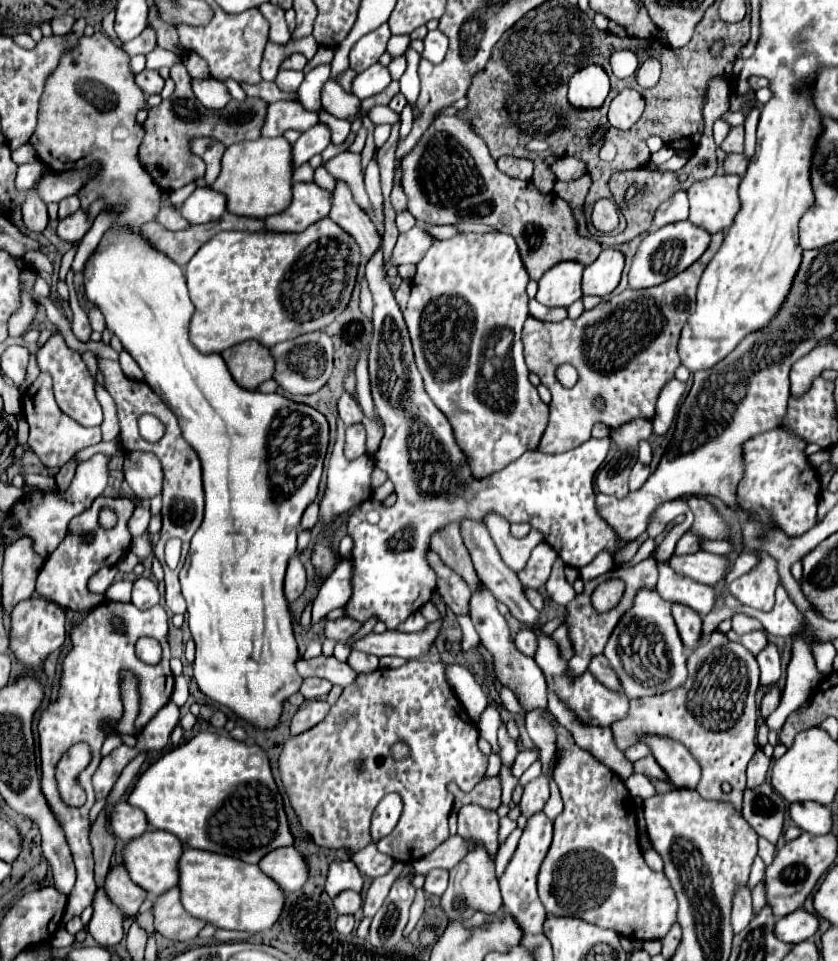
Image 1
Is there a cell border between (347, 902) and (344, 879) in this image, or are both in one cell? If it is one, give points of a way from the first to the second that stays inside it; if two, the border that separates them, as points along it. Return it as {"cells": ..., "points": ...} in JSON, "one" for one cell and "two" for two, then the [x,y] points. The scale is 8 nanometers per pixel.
{"cells":"two","points":[[333,898],[336,898],[337,896],[340,896],[340,893],[348,892],[349,890],[356,893],[363,893]]}

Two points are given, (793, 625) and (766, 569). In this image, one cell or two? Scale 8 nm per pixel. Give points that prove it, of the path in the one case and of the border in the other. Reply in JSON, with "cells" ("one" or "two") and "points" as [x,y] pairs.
{"cells":"two","points":[[742,607],[761,612],[770,612],[775,605],[775,590],[780,584]]}

